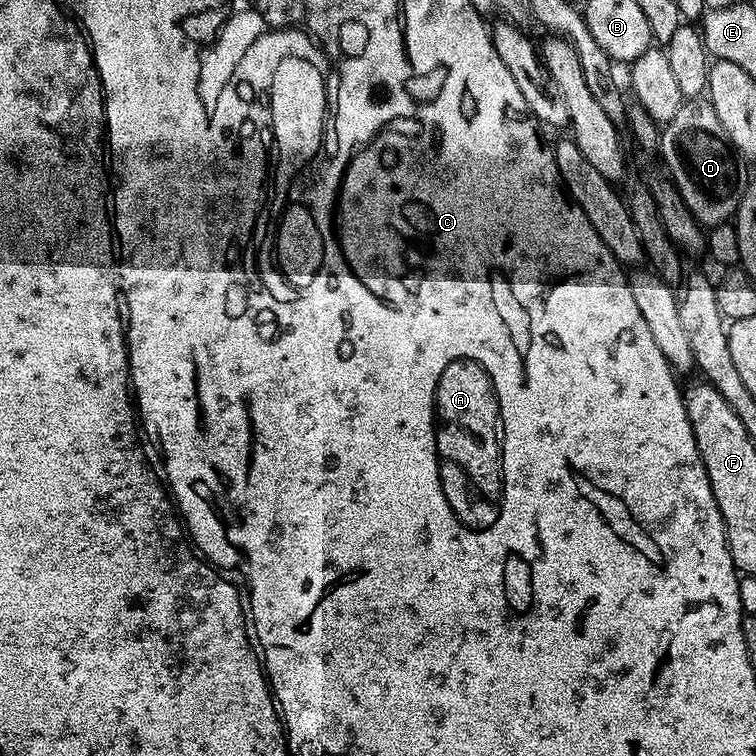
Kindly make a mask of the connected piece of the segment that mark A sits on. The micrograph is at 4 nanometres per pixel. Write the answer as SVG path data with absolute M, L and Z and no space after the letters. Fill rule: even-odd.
M460 352L460 360L456 360L456 364L452 364L448 372L444 372L444 384L440 384L434 401L435 408L440 425L436 428L434 451L440 462L440 489L444 492L446 502L452 508L453 514L470 530L481 532L496 528L496 524L500 524L500 516L504 516L504 504L508 504L508 464L504 464L504 444L508 444L508 424L504 424L504 404L500 404L500 384L496 384L496 376L492 376L492 368L488 368L484 360L476 360L476 356L464 356L464 352Z

